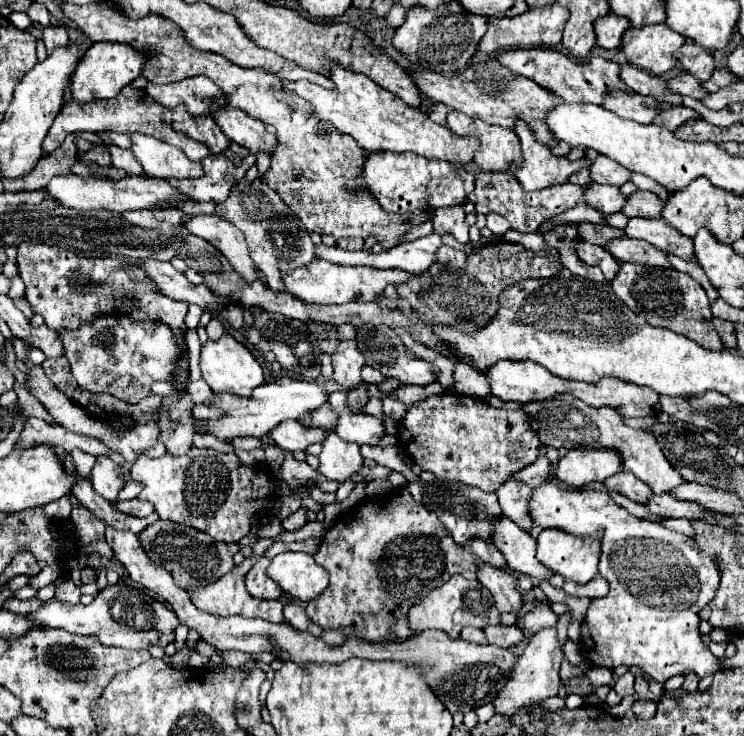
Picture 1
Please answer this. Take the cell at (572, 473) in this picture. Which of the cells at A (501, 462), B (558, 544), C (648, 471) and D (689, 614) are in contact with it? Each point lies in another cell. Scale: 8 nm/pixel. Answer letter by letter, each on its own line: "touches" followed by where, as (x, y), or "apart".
A: apart
B: apart
C: touches (602, 447)
D: touches (570, 488)

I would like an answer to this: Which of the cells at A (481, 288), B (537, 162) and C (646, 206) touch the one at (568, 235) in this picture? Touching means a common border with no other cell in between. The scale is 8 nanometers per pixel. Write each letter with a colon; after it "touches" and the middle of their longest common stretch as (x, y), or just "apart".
A: touches (557, 254)
B: apart
C: apart

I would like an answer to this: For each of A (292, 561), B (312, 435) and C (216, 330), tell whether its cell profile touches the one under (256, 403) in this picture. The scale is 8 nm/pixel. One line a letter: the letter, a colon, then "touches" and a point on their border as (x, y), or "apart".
A: apart
B: touches (280, 424)
C: apart

